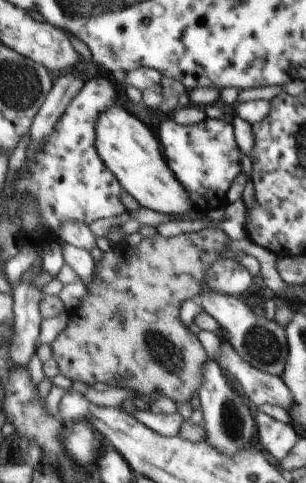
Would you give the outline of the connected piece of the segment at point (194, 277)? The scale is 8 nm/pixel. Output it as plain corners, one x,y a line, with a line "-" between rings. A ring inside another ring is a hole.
217,226
216,228
205,228
198,232
185,232
184,234
177,234
176,236
168,238
157,234
152,238
144,238
137,247
130,248
128,246
125,251
120,251
115,245
111,251
105,252
103,259
96,265
96,274
94,276
97,277
97,279
95,279
95,283
92,283
91,287
89,287
93,295
89,295
89,299
83,299
83,303
79,308
79,315
70,315
70,319
67,321
67,327
65,327
51,343
54,351
53,358
58,364
59,373
69,378
71,382
80,381
90,387
95,385
95,383
106,383
114,387
130,389
136,394
133,395
133,397
137,396
148,403
157,401
159,397
168,397
173,402
179,401
179,403
185,403
185,401
189,401
195,393
199,395
199,391
203,385
205,364
213,358
203,349
201,341
197,339
197,334
189,331
187,326
183,324
183,321
179,318
179,309
181,309
181,305
183,305
187,299
197,299
197,296
203,291
204,279
208,275
208,271
212,269
214,264
223,259
220,255
223,255
227,250
231,250
230,235
222,227
-
119,307
121,307
121,311
123,311
125,315
129,313
129,315
127,315
129,319
119,319
119,321
117,321
115,315
117,315

